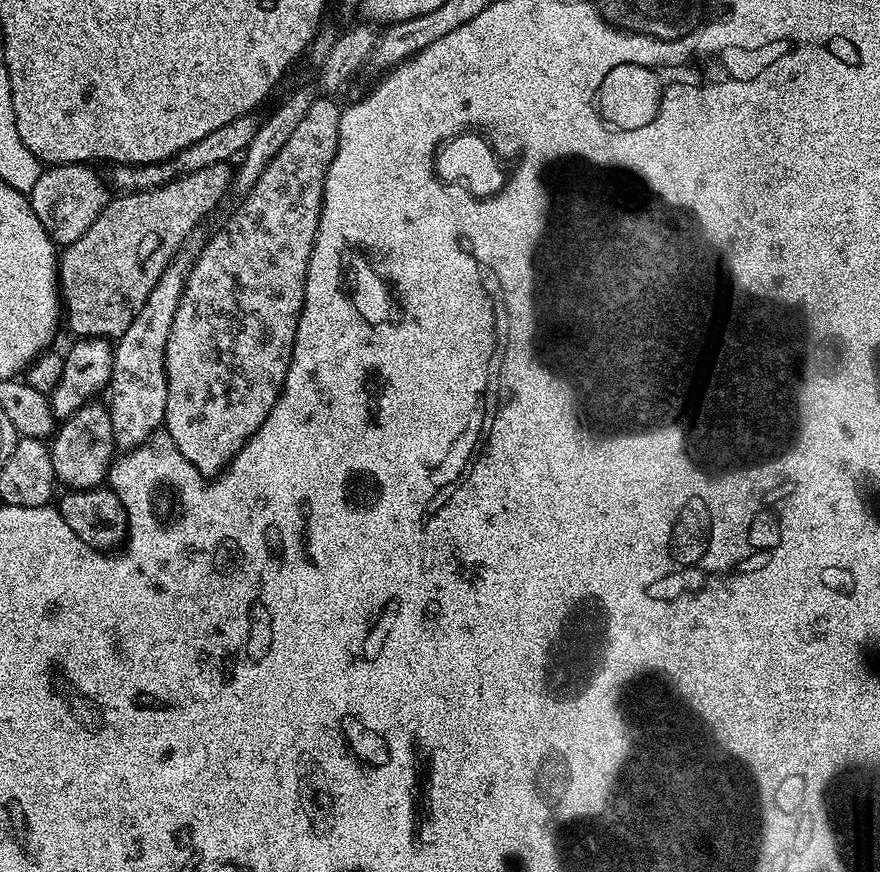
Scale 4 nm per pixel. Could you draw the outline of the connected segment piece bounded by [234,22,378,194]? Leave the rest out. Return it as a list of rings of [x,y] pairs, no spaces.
[[[371,23],[356,24],[353,28],[348,28],[332,45],[328,48],[328,53],[324,56],[324,61],[320,64],[320,77],[316,80],[316,88],[320,92],[315,92],[312,88],[296,88],[269,116],[261,123],[258,134],[254,134],[254,138],[250,142],[250,146],[239,157],[238,163],[234,168],[234,188],[240,191],[240,194],[247,194],[253,186],[258,182],[258,178],[262,174],[262,170],[266,170],[266,166],[274,158],[274,154],[278,154],[278,150],[282,150],[282,146],[290,140],[290,134],[294,134],[294,130],[302,122],[302,118],[306,118],[306,110],[310,110],[310,106],[318,98],[320,94],[336,94],[340,87],[359,70],[363,64],[369,63],[372,51],[378,39],[378,32]]]

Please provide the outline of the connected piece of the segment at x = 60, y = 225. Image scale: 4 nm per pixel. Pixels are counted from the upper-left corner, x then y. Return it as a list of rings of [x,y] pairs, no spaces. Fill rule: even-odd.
[[[91,163],[86,164],[58,164],[43,169],[34,182],[30,199],[34,214],[38,214],[38,222],[48,231],[53,244],[67,246],[78,242],[86,230],[102,214],[102,210],[108,205],[110,188],[104,180],[95,172]]]

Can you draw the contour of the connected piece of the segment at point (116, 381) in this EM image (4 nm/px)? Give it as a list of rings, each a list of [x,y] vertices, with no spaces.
[[[177,255],[168,269],[158,278],[146,306],[138,310],[138,318],[115,341],[112,354],[112,397],[106,400],[111,418],[113,445],[122,452],[131,451],[148,442],[163,425],[166,410],[166,370],[164,351],[170,338],[170,326],[178,310],[178,302],[188,281],[189,257]]]

